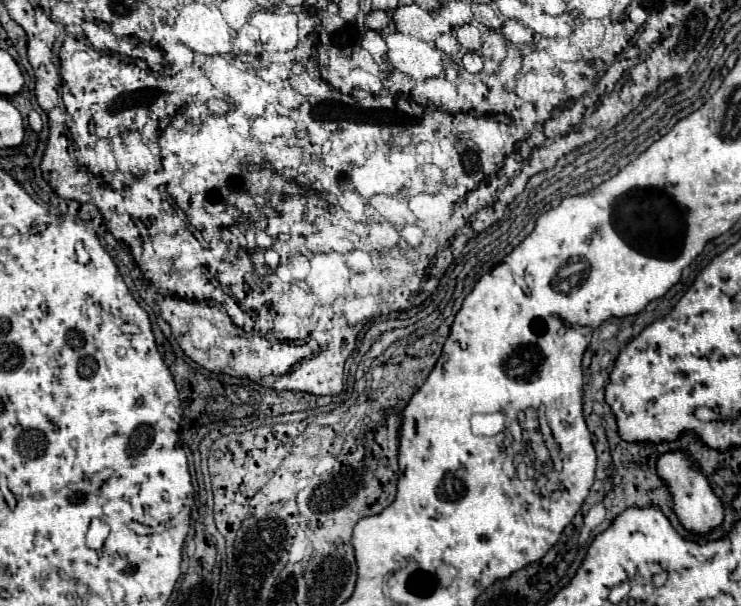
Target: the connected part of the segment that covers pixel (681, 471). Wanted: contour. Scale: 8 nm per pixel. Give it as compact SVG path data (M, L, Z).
M670 452L670 454L664 454L658 458L658 466L656 466L658 474L668 482L668 488L674 496L674 510L676 510L676 516L680 518L680 522L692 530L692 532L700 532L700 534L706 534L710 532L712 528L720 526L722 524L722 518L724 518L724 508L722 508L722 502L714 496L708 480L690 468L690 462L686 458L686 454L682 452Z

